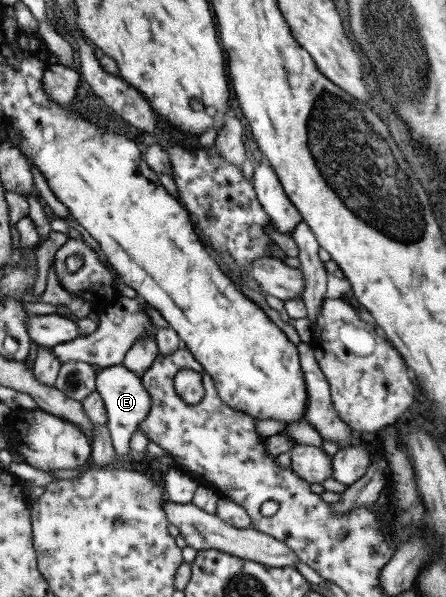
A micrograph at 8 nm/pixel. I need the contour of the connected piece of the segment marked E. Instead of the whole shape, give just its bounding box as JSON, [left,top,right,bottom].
[95,364,150,468]

